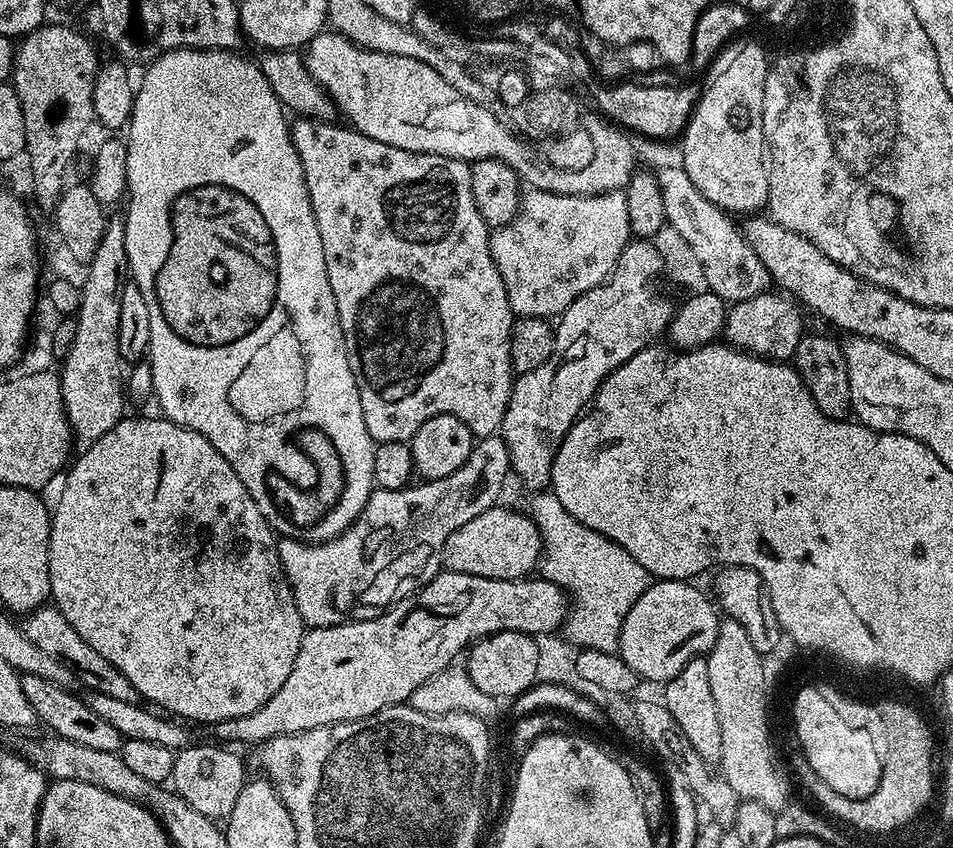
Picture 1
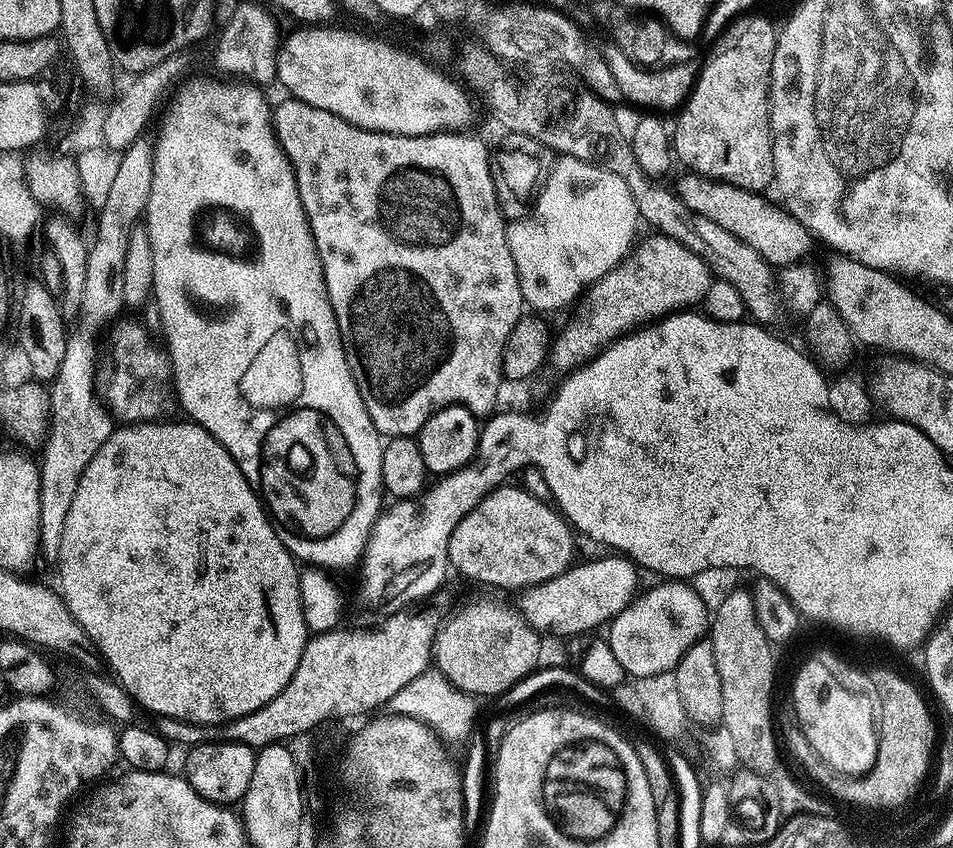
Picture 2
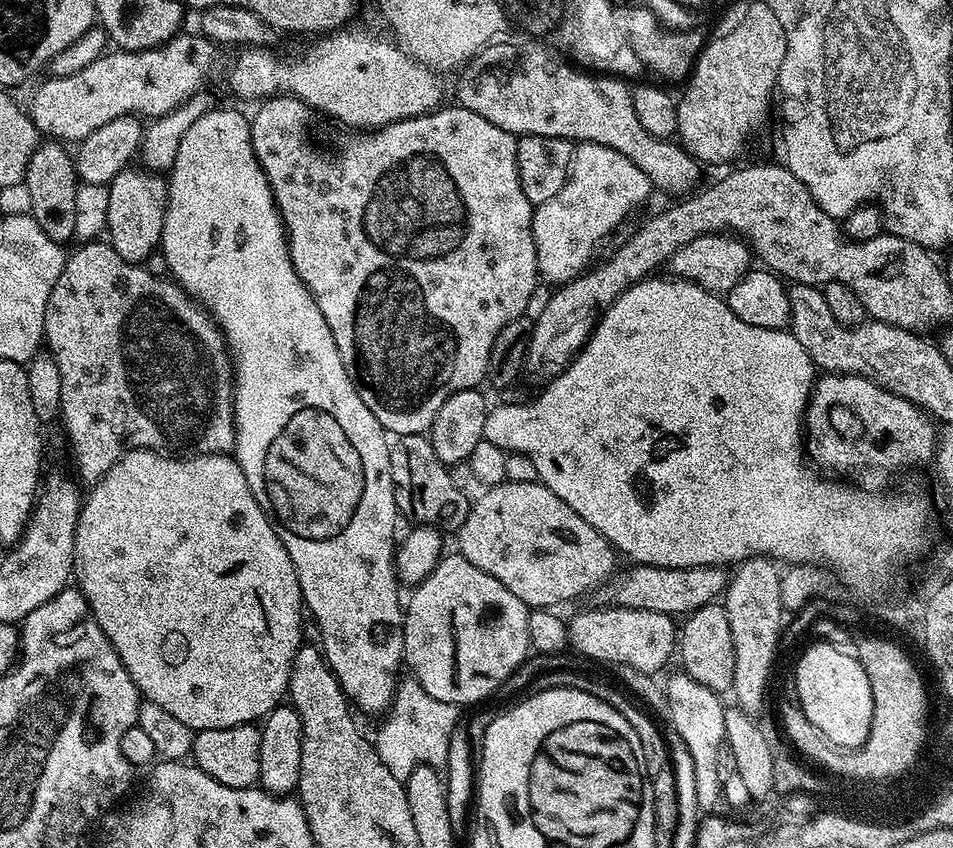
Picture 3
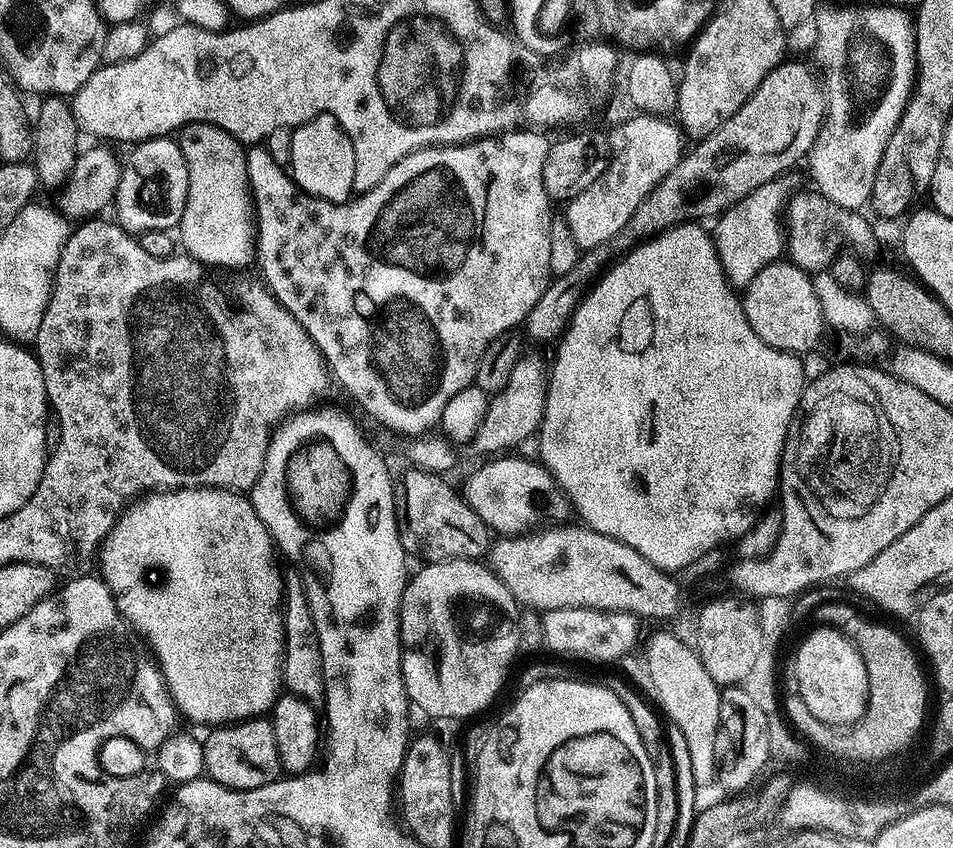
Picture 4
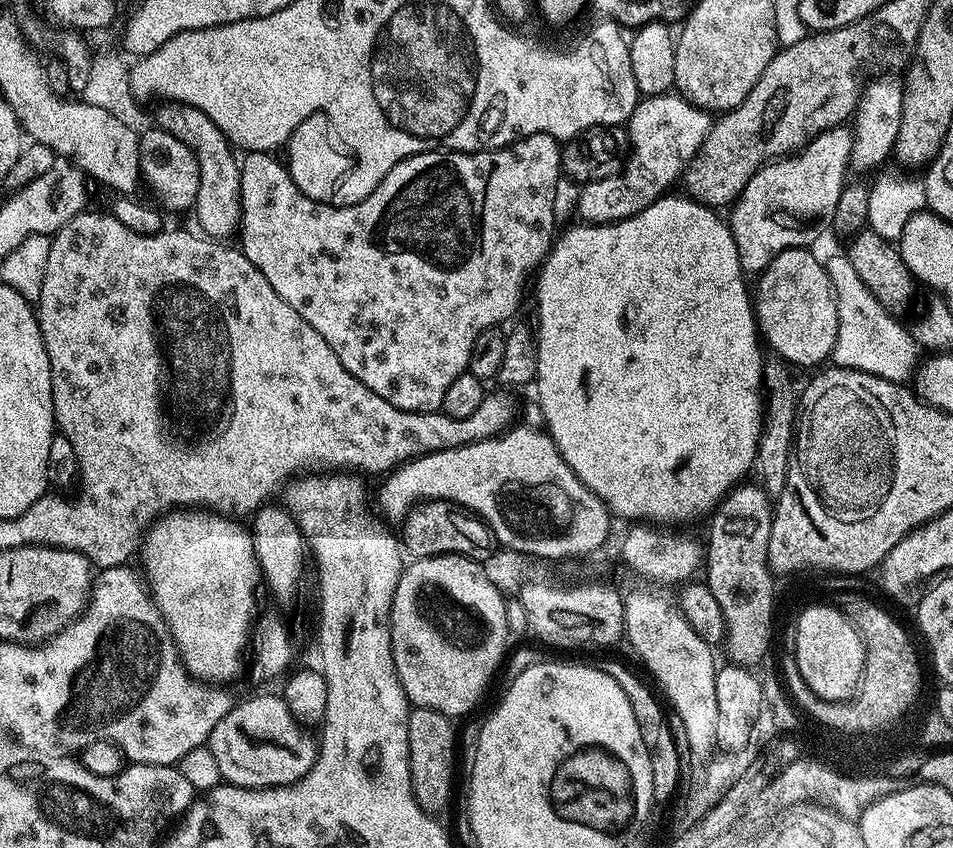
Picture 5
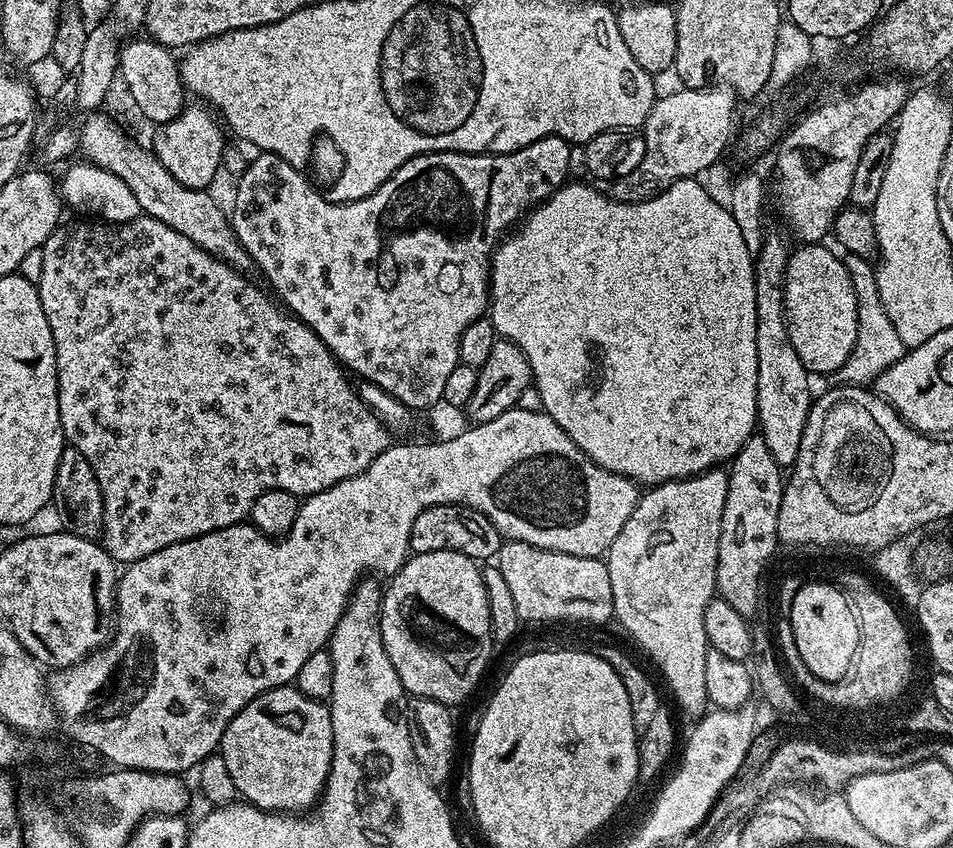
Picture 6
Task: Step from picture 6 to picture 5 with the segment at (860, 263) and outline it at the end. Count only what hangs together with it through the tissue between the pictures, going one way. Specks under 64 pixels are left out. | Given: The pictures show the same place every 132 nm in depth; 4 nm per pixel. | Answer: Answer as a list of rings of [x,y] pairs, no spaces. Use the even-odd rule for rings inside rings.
[[[847,254],[827,257],[824,269],[830,278],[830,286],[834,290],[838,306],[838,338],[834,342],[831,363],[838,368],[853,368],[859,372],[874,374],[895,384],[911,381],[922,360],[922,349],[912,337],[911,331],[907,327],[903,328],[896,321],[899,319],[885,310],[882,302],[874,298],[874,294],[870,294],[866,282],[858,278]]]

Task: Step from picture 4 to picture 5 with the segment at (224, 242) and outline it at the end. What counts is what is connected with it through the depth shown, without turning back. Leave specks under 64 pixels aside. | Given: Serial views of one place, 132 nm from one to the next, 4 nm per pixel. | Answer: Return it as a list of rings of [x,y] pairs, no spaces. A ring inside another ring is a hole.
[[[164,102],[159,105],[160,109],[154,112],[154,120],[157,125],[163,127],[164,131],[174,134],[178,142],[190,146],[194,158],[200,167],[200,185],[196,195],[194,213],[196,220],[200,223],[199,231],[209,238],[228,238],[228,236],[237,231],[241,223],[240,215],[240,160],[237,157],[228,156],[234,152],[234,146],[198,110],[189,104],[177,104],[175,102]]]

